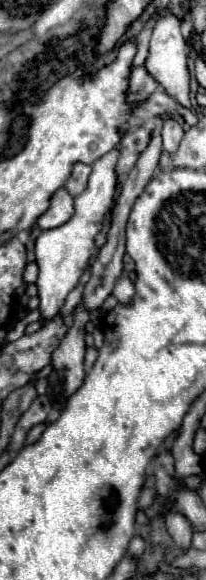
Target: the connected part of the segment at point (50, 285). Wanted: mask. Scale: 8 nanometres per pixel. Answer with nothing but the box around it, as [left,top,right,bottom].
[35,149,117,323]

